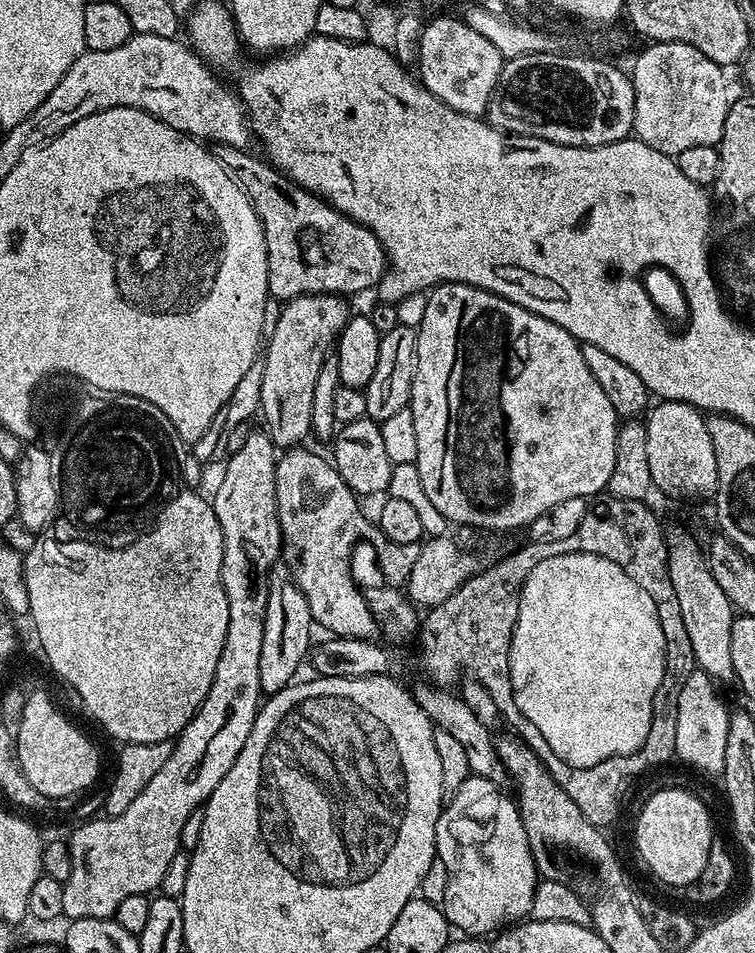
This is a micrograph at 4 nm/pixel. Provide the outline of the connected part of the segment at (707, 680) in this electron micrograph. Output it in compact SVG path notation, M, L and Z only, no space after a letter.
M694 671L690 678L686 678L682 685L682 694L678 694L678 742L676 743L676 756L684 759L692 768L700 772L714 772L720 774L723 770L723 759L726 755L726 738L729 709L724 709L720 696L716 693L717 685L712 677L702 671Z

